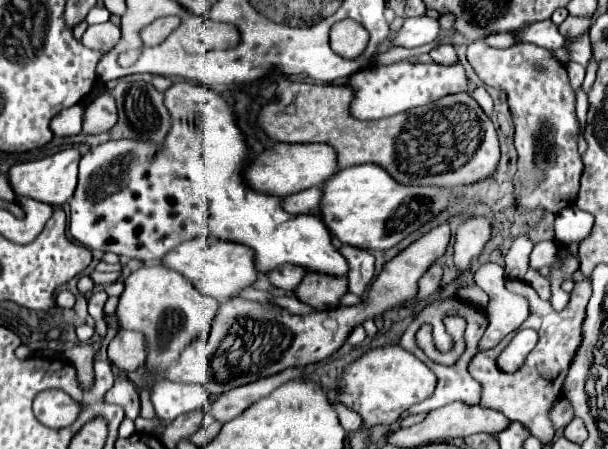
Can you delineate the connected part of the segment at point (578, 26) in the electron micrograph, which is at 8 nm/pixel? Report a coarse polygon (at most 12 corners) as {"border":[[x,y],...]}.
{"border":[[569,16],[559,26],[565,38],[587,32],[589,16]]}

